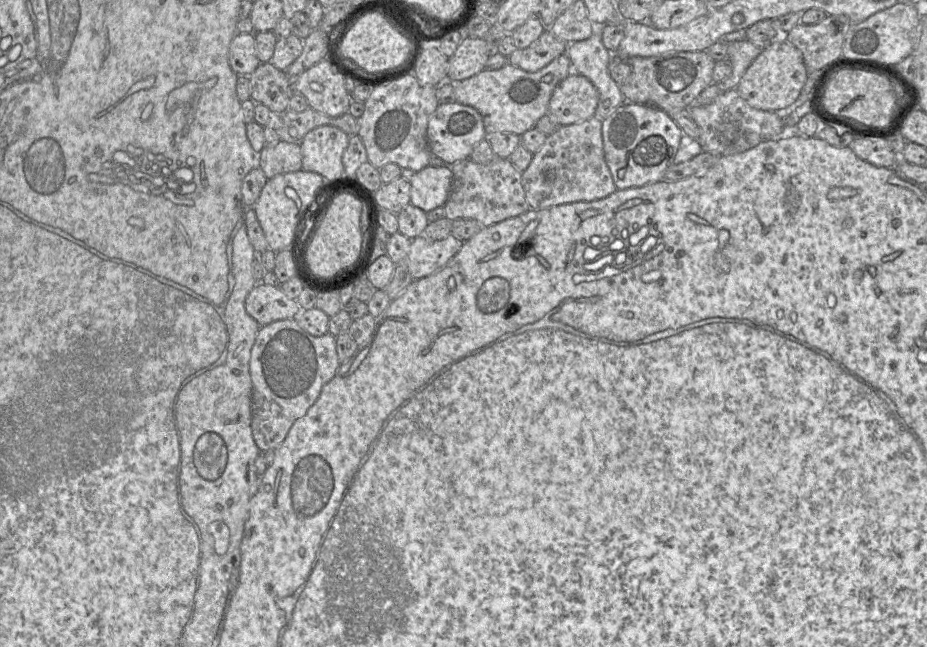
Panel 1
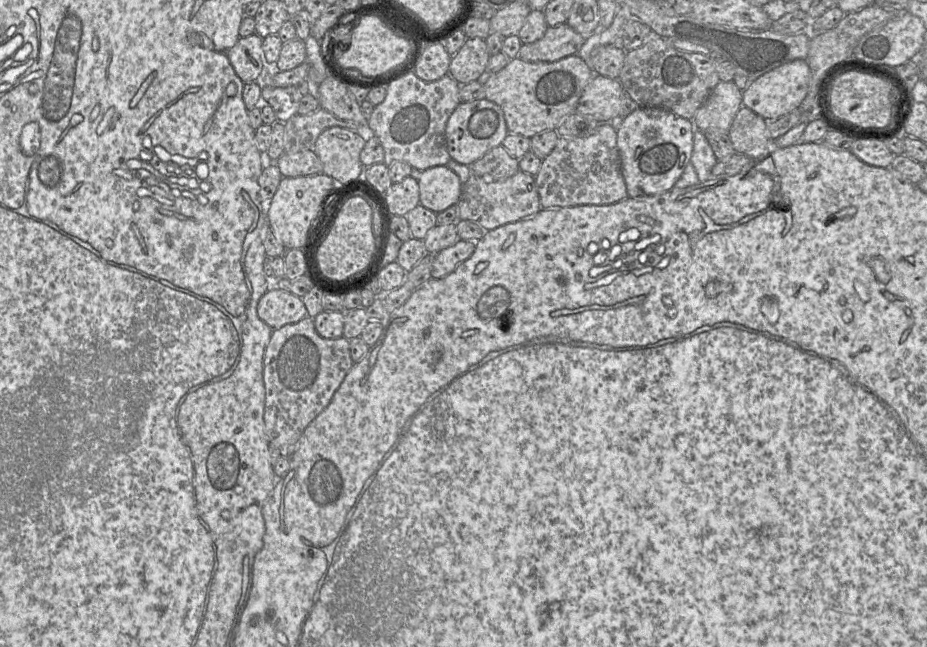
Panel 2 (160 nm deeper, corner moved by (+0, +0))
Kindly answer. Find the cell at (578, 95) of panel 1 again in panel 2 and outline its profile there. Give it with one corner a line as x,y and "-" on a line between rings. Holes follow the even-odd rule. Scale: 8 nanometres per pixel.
595,74
584,89
575,113
592,117
600,123
612,124
621,118
628,97
618,79

